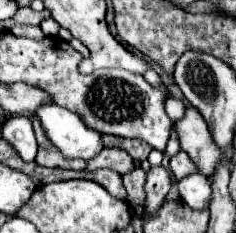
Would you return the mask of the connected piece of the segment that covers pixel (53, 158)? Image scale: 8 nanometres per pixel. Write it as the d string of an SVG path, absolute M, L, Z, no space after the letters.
M34 118L34 132L36 132L36 140L38 140L38 154L36 154L36 164L40 166L48 166L48 168L68 168L68 170L84 170L86 160L70 160L66 156L62 156L48 140L46 136L42 136L42 128L40 128L40 120Z

